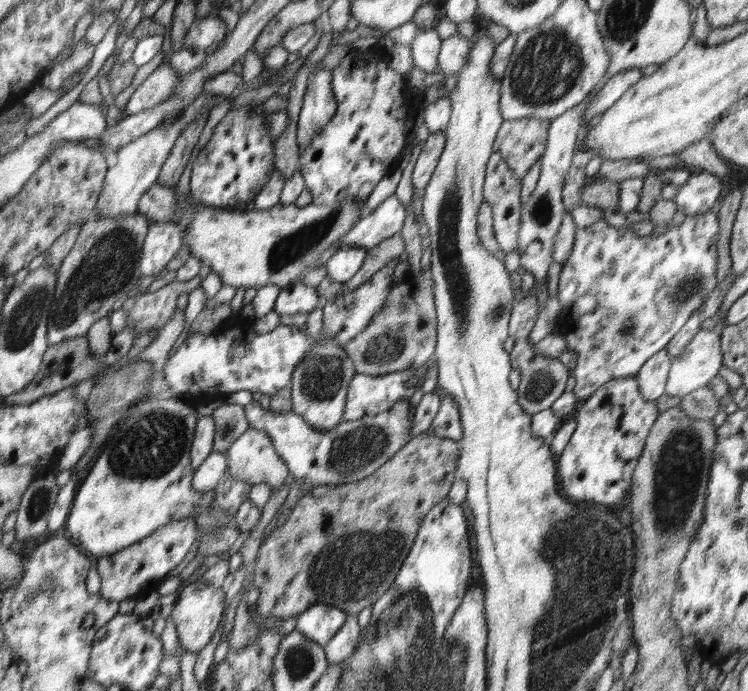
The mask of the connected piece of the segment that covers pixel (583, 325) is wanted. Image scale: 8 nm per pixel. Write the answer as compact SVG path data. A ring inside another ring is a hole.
M708 209L694 215L679 217L676 222L668 227L664 227L655 235L652 234L648 236L639 236L636 232L633 232L630 224L620 226L620 228L614 228L614 226L610 226L610 224L607 223L607 218L598 220L598 222L591 226L577 230L573 249L567 260L562 264L557 295L562 305L561 316L559 317L562 321L562 335L566 339L568 348L577 353L577 363L571 371L572 376L575 378L575 387L572 391L580 402L584 402L597 388L609 383L610 380L618 379L623 376L636 376L640 367L646 360L654 356L655 352L661 351L662 348L667 346L670 339L686 324L690 315L698 309L702 310L705 300L717 286L717 235L718 230L720 230L718 217L719 215L716 211L713 212Z

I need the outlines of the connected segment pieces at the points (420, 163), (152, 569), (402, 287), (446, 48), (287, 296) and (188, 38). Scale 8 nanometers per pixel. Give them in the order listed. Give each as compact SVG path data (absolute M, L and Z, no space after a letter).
M444 129L441 132L428 135L412 173L412 184L413 188L416 188L415 190L424 190L429 183L445 144L446 135Z
M195 519L170 520L168 524L161 526L145 539L115 554L102 555L96 564L96 570L101 578L100 594L106 600L119 603L134 594L143 595L156 591L160 582L186 558L198 535Z
M422 271L418 279L396 282L383 307L372 317L370 324L345 344L346 354L353 360L358 374L380 376L420 368L434 356L437 341L431 271Z
M456 33L442 40L437 60L437 72L444 75L458 75L466 64L472 44Z
M298 280L281 289L276 297L273 311L277 312L279 316L310 313L316 307L322 306L324 300L319 296L316 288L307 286Z
M213 11L203 20L195 19L184 36L184 46L208 48L212 44L220 43L225 39L225 22Z

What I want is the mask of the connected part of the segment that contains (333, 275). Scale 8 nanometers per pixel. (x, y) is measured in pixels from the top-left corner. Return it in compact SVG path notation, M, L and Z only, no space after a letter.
M359 246L339 248L325 264L326 277L334 282L345 283L358 272L366 255L367 250Z

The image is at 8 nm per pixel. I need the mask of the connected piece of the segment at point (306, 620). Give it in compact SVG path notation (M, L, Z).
M313 604L297 615L295 629L324 646L342 628L347 613L327 604Z

